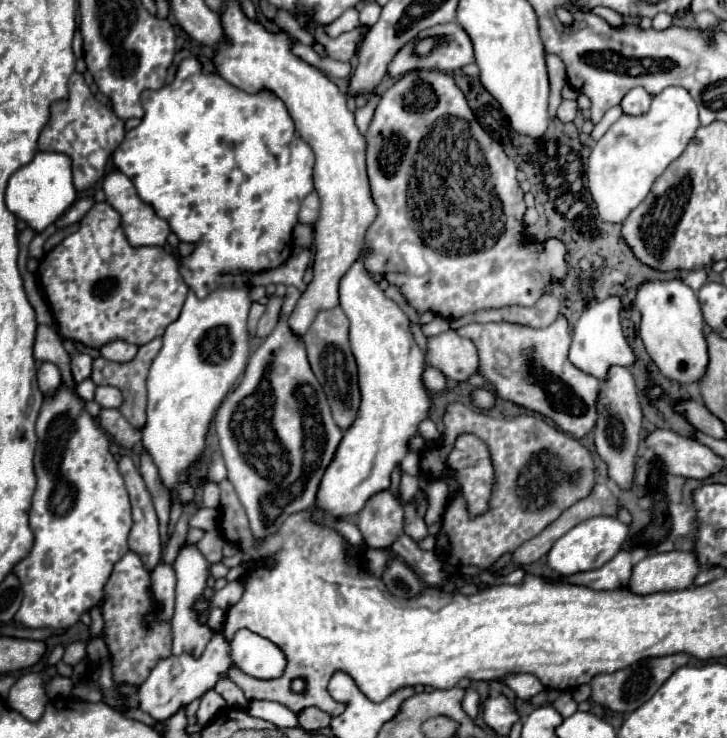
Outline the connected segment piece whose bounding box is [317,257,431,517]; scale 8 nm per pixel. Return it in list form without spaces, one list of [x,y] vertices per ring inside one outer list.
[[[363,257],[339,281],[339,305],[349,319],[351,351],[359,367],[361,409],[321,479],[317,507],[333,517],[347,517],[359,513],[371,495],[391,485],[389,475],[397,463],[403,473],[419,473],[419,455],[407,451],[407,441],[417,435],[417,425],[427,419],[431,403],[421,381],[425,355],[409,331],[411,321],[383,293],[365,269]]]

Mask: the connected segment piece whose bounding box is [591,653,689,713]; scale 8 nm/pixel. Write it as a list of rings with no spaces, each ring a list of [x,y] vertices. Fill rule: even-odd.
[[[675,653],[667,657],[653,657],[653,659],[643,659],[627,669],[615,671],[611,675],[595,675],[591,681],[591,699],[603,707],[609,707],[611,711],[617,713],[631,713],[635,707],[641,707],[651,695],[671,677],[671,673],[683,665],[687,665],[689,655],[685,653]]]

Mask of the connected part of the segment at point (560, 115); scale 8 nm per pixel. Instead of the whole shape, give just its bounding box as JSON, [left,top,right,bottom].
[557,101,577,123]

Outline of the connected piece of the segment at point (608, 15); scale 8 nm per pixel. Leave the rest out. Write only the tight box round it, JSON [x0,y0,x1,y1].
[593,7,623,29]

